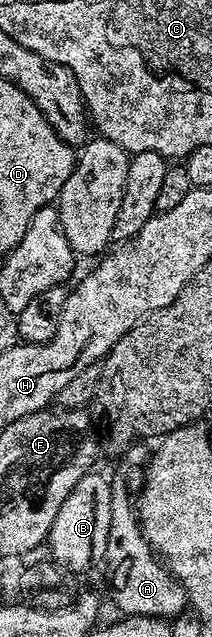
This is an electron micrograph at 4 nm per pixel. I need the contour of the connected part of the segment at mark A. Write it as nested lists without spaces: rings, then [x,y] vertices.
[[[124,477],[110,480],[112,522],[108,526],[108,542],[104,564],[110,567],[110,584],[114,587],[114,604],[126,616],[156,616],[173,618],[187,611],[186,591],[180,581],[162,563],[138,523],[138,514],[130,484]]]

